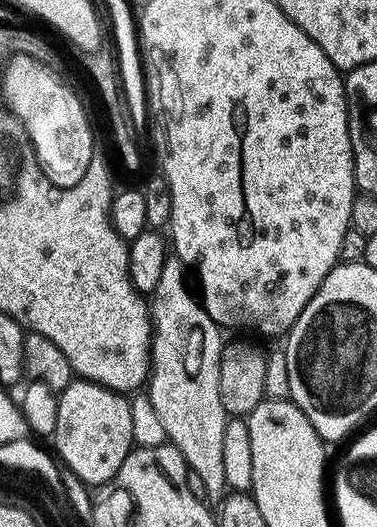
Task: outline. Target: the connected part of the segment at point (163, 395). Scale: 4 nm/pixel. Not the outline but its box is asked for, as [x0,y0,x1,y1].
[145,258,229,502]

